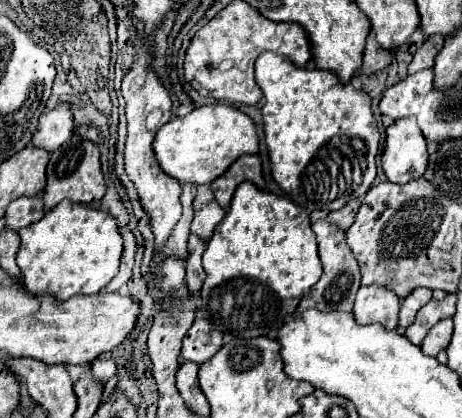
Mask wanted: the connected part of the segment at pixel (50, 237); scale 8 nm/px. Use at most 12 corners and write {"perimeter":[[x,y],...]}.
{"perimeter":[[62,200],[18,234],[24,290],[62,302],[118,272],[116,218]]}

